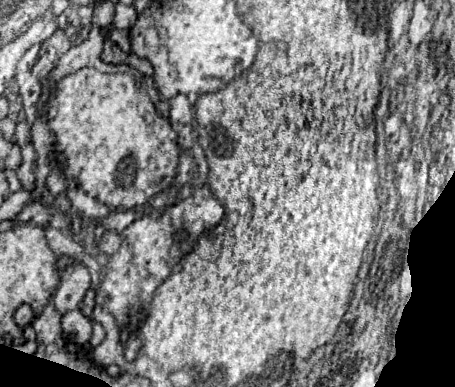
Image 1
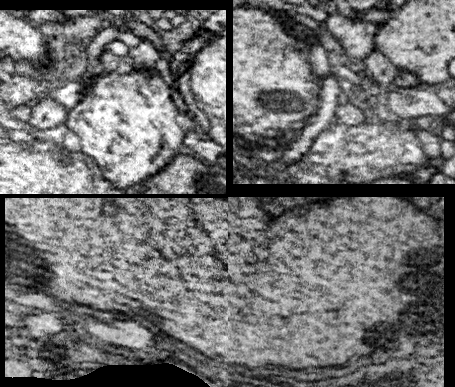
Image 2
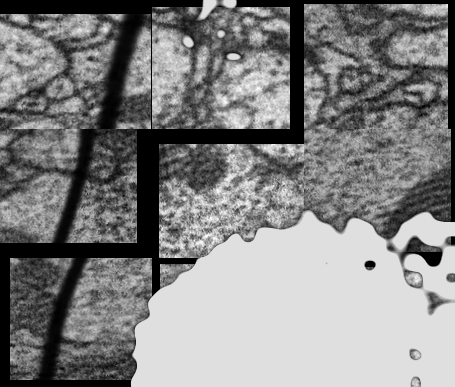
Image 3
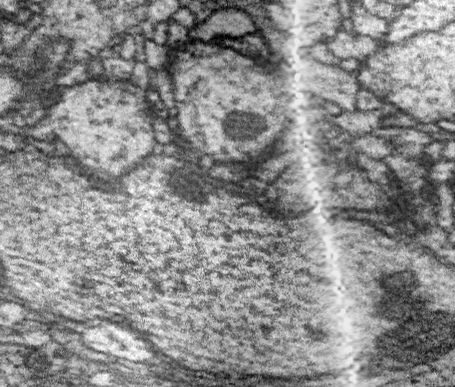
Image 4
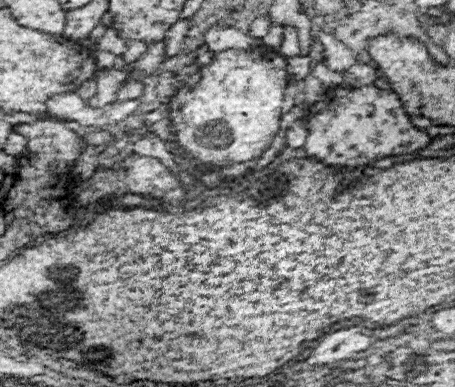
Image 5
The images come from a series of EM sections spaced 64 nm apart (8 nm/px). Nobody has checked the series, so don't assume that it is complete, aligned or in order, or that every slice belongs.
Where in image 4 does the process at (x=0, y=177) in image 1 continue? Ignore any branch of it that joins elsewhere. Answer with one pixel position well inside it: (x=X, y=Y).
(x=344, y=45)

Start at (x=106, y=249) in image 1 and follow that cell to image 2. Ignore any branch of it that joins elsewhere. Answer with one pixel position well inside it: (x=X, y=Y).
(x=348, y=114)

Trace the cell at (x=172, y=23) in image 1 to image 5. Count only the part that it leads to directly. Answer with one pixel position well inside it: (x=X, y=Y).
(x=346, y=130)

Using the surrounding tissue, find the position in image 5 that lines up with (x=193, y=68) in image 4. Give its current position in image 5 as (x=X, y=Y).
(x=260, y=75)

